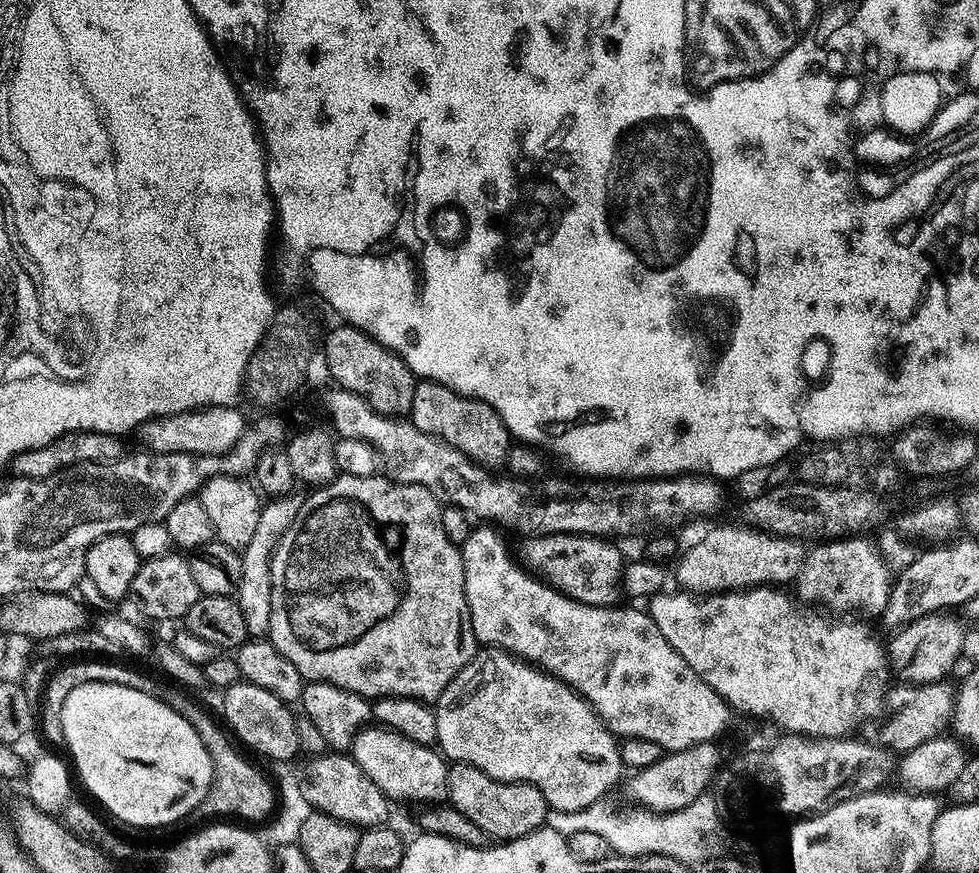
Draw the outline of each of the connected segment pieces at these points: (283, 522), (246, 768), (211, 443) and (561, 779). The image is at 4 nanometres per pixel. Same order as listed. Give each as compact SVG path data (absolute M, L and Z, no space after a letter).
M296 494L269 499L260 509L258 530L254 530L254 538L242 550L242 586L236 591L235 599L242 610L242 618L246 618L249 637L264 638L269 635L268 627L272 624L272 555L280 539L291 530L299 512L300 500Z
M227 731L220 735L220 740L208 740L208 736L204 736L204 732L195 732L194 735L200 739L200 744L206 746L206 754L208 755L208 763L210 765L211 784L208 789L207 796L203 797L195 805L194 812L198 817L212 816L208 818L236 818L232 816L241 816L241 821L252 822L248 820L264 820L267 821L273 815L274 809L278 804L278 792L272 784L239 752L238 749L232 745L234 743L233 737Z
M239 407L205 408L189 410L173 416L157 416L147 424L141 424L138 437L149 453L186 452L195 457L219 456L231 451L246 431L244 416Z
M503 650L485 652L488 653L481 658L480 664L473 666L469 676L456 675L435 701L439 751L445 757L453 756L453 761L483 766L485 774L495 780L507 784L533 784L548 799L547 807L554 811L581 811L599 801L611 784L619 782L622 773L617 737L567 684Z

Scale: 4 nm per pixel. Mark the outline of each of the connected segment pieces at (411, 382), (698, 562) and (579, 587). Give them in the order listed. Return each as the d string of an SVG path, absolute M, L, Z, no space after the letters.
M340 326L336 328L328 337L322 340L322 352L324 348L324 364L328 367L328 372L337 380L339 387L346 392L353 392L364 399L374 410L378 410L384 416L394 416L404 418L411 413L414 402L414 390L418 380L412 375L412 371L406 366L406 362L397 352L391 352L386 346L379 344L373 336L367 334L361 328L351 326Z
M751 526L739 527L712 528L697 544L685 550L684 557L682 552L676 568L681 589L693 594L711 594L757 586L784 586L801 575L806 548L799 539L772 536Z
M550 532L547 534L532 534L528 541L521 546L520 552L524 555L524 560L522 559L523 567L527 568L529 572L535 574L539 579L543 580L545 584L549 584L551 588L557 588L561 594L564 596L569 596L572 600L580 600L583 604L598 604L601 606L616 606L621 603L620 592L622 596L622 589L625 587L625 567L626 559L615 548L613 541L608 538L601 538L598 536L589 536L587 534L581 534L578 532Z

